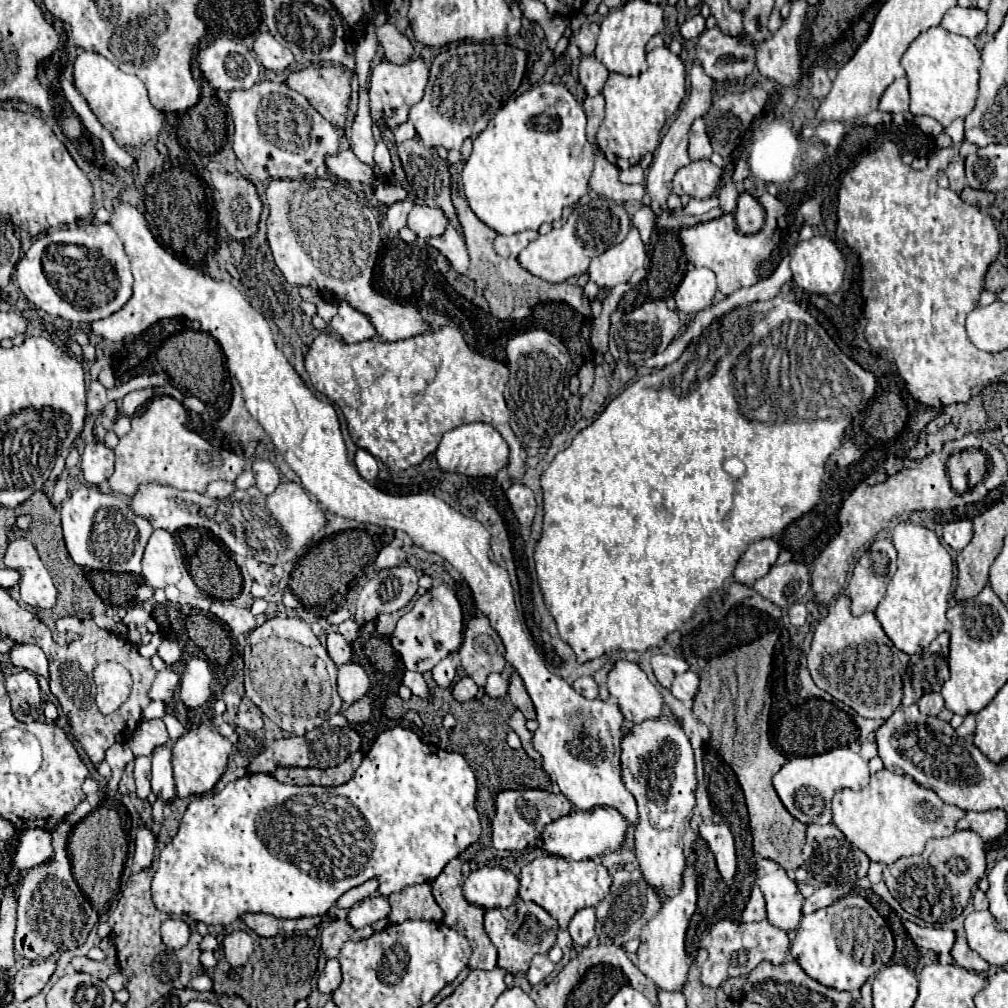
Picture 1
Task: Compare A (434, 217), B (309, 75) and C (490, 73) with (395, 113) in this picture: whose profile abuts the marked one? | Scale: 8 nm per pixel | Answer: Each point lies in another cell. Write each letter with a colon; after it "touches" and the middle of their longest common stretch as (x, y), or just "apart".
A: apart
B: apart
C: touches (423, 92)

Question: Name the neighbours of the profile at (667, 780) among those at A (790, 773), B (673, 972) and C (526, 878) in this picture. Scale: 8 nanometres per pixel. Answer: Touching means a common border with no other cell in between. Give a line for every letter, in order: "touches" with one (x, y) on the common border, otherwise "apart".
A: apart
B: touches (681, 885)
C: apart

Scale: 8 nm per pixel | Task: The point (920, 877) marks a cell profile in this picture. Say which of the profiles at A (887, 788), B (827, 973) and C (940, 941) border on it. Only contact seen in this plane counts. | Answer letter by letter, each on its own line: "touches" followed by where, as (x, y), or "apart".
A: touches (923, 849)
B: apart
C: touches (935, 925)

